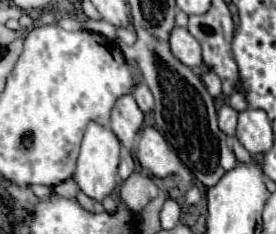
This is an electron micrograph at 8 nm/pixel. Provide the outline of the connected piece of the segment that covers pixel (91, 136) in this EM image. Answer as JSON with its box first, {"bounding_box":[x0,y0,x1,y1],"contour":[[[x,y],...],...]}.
{"bounding_box":[76,122,120,202],"contour":[[[90,122],[82,140],[78,166],[76,166],[76,184],[78,188],[92,200],[102,202],[106,196],[110,196],[116,188],[116,176],[118,176],[118,158],[120,158],[120,140],[110,128],[102,128],[100,124]]]}

